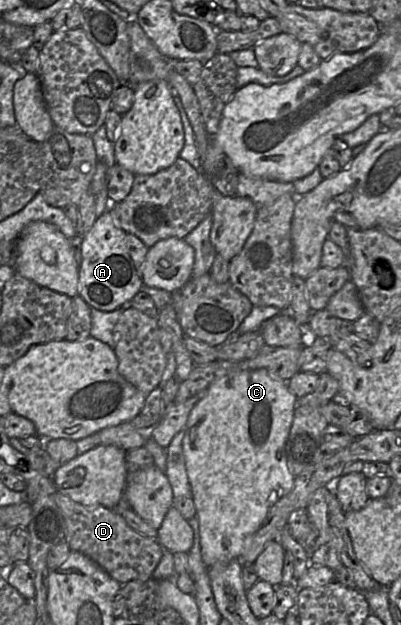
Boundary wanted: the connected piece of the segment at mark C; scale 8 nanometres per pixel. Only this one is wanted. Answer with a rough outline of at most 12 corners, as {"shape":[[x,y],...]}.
{"shape":[[230,372],[183,453],[207,567],[242,560],[291,492],[297,398]]}

